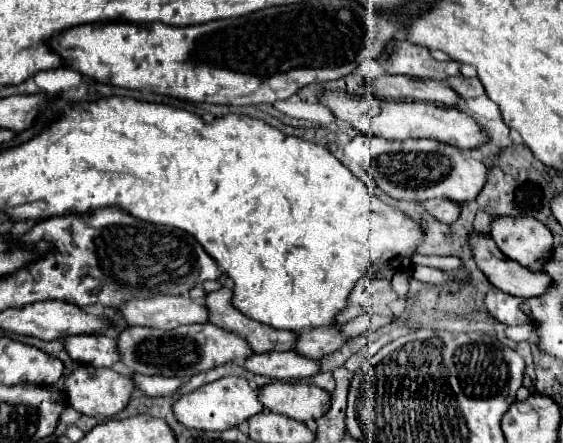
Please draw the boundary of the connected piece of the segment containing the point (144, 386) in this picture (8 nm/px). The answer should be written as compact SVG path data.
M132 373L132 381L134 381L134 387L148 397L174 395L174 393L178 393L178 389L184 383L178 377L146 377L140 373Z

